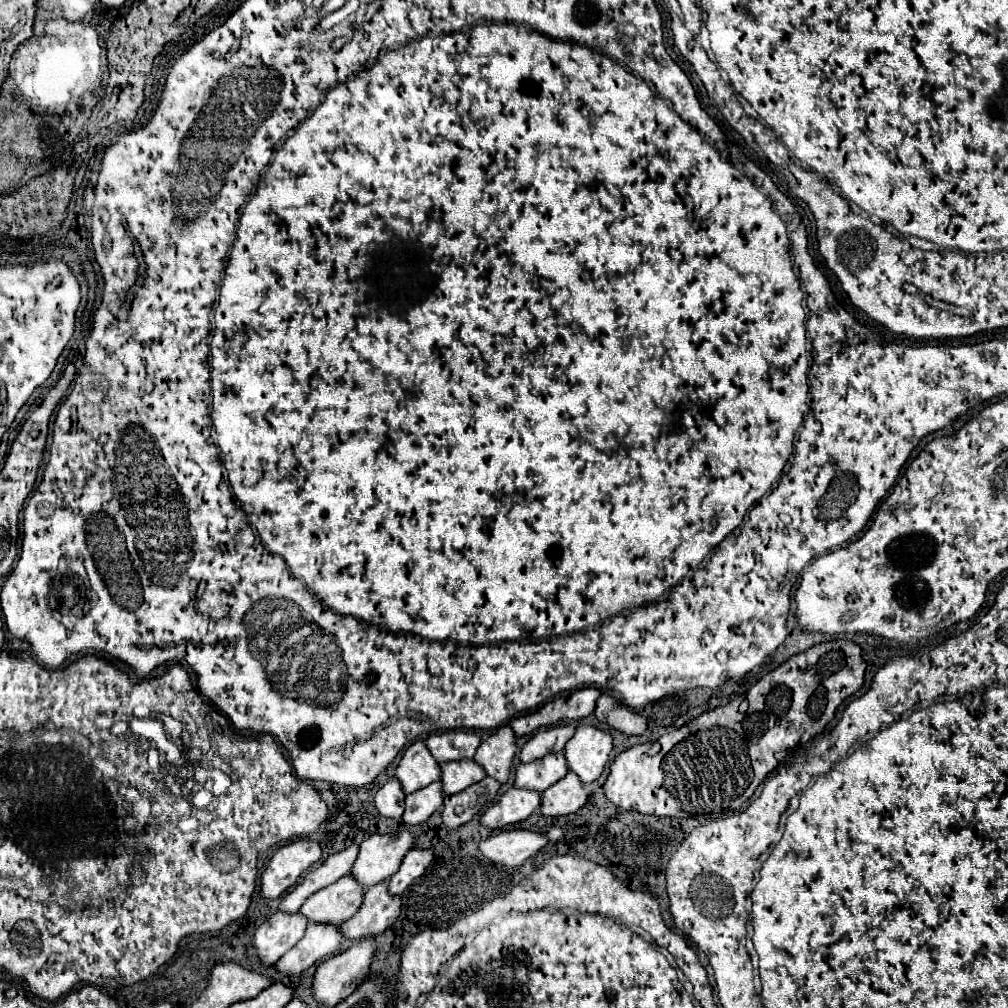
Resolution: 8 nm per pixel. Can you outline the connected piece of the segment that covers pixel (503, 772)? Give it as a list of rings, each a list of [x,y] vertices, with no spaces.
[[[503,726],[503,728],[497,728],[487,740],[481,742],[473,758],[487,772],[487,776],[503,784],[509,778],[509,768],[511,768],[515,750],[517,746],[515,746],[513,730],[509,726]]]

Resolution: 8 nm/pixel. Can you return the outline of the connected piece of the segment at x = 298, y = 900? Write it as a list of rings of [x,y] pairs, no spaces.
[[[353,844],[353,846],[349,846],[347,850],[329,856],[319,868],[307,872],[305,878],[303,878],[303,882],[297,884],[297,886],[293,888],[293,892],[289,892],[289,894],[281,900],[279,910],[281,910],[281,912],[287,912],[287,914],[299,912],[299,908],[303,906],[303,902],[305,902],[311,894],[315,894],[317,890],[321,890],[321,888],[325,888],[325,886],[337,882],[339,878],[347,876],[347,874],[351,872],[351,866],[353,866],[355,858],[357,858],[357,848],[359,848],[359,846]]]

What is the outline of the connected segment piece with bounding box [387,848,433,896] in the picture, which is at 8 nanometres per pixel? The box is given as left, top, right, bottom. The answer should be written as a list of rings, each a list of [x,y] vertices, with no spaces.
[[[411,848],[399,870],[395,872],[395,876],[391,876],[391,880],[387,882],[387,890],[391,896],[401,896],[405,892],[405,888],[415,880],[419,878],[425,868],[429,866],[429,862],[433,860],[433,850],[419,850],[419,848]]]

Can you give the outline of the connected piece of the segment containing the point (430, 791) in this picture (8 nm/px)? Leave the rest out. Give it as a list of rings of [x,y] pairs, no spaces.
[[[431,782],[429,786],[405,796],[405,812],[401,820],[405,824],[423,824],[441,804],[443,804],[441,784]]]

